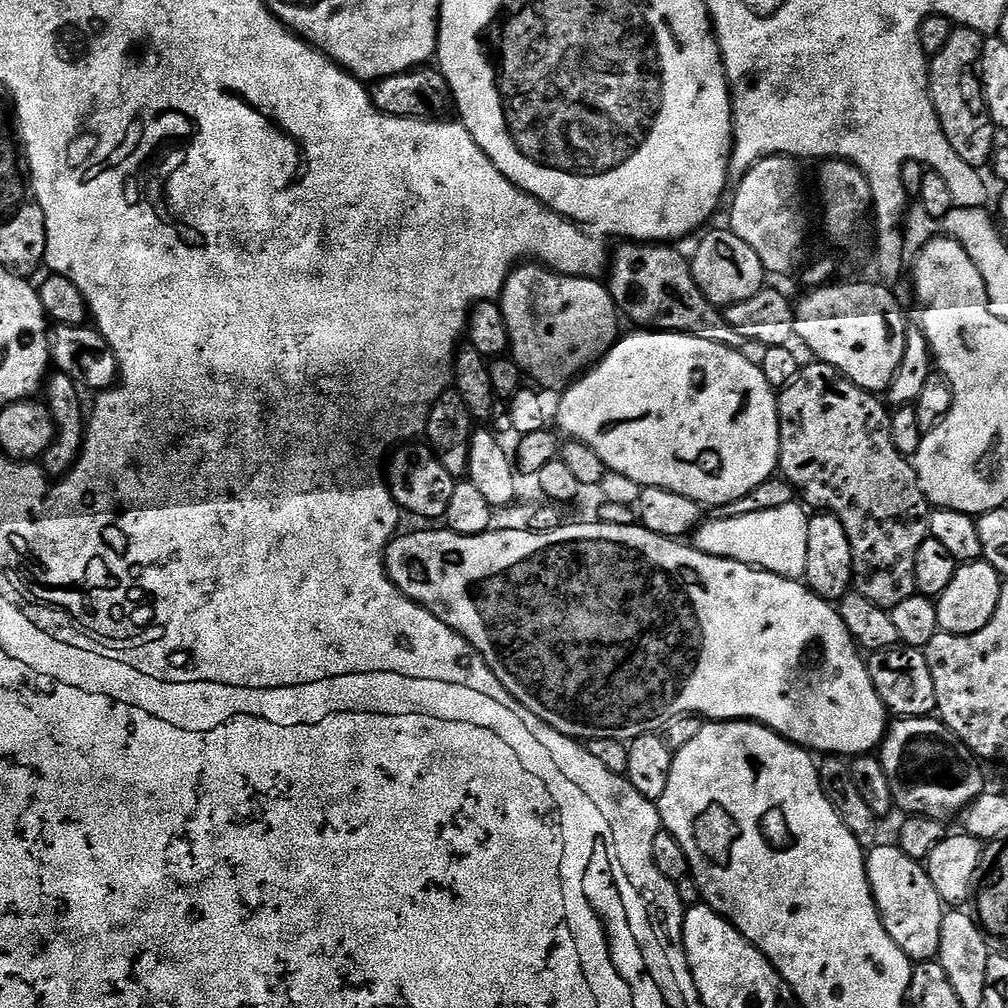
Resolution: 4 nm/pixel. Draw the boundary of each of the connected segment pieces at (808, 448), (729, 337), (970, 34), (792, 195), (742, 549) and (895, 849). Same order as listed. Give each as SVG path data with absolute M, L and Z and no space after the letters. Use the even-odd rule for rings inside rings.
M805 363L797 376L778 396L778 414L780 415L780 462L778 468L783 479L787 480L799 495L800 492L804 495L803 503L805 505L813 504L816 510L824 514L831 513L838 518L838 522L842 522L842 530L846 530L846 538L850 538L850 550L852 551L852 588L858 594L862 594L862 598L874 602L874 606L890 610L894 606L898 606L898 602L906 602L906 598L917 595L915 559L919 547L930 536L930 505L918 482L918 474L913 461L909 457L903 456L894 446L889 405L877 393L867 392L866 389L858 387L853 380L845 380L831 364L811 363Z
M624 242L619 245L617 252L613 251L610 263L606 269L606 287L616 303L619 315L633 320L635 327L640 330L653 332L681 332L694 338L706 338L710 342L718 342L727 348L743 349L746 341L730 322L726 322L723 311L717 305L710 303L698 290L694 282L692 266L687 255L679 252L679 247L669 246L664 242Z
M953 27L950 38L946 38L946 46L942 46L937 56L931 57L928 66L928 92L932 96L938 122L946 134L946 142L950 142L954 154L958 154L962 162L979 169L991 161L992 153L998 147L998 129L984 105L978 75L984 41L985 37L977 29Z
M767 156L738 181L736 193L735 188L731 193L730 230L758 254L765 273L771 275L773 272L776 276L788 276L805 263L804 239L808 232L804 229L804 212L800 209L804 200L800 197L800 168L796 164L799 163L790 156Z
M793 502L778 506L778 510L762 510L758 514L742 514L738 518L705 519L691 533L690 543L702 554L710 554L723 560L737 560L739 564L748 564L762 572L772 572L776 576L786 577L787 580L800 580L806 570L806 542L810 519L809 513L806 514L803 510L805 511L799 503Z
M883 842L877 843L867 853L864 865L882 926L886 926L886 934L894 938L896 945L908 955L909 960L936 960L940 955L946 905L938 890L934 890L934 882L930 882L927 867L921 861L907 856L895 843Z

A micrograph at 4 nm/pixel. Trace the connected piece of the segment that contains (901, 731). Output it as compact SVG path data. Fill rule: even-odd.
M935 715L919 716L909 720L893 719L884 742L878 749L878 755L892 791L892 803L908 816L932 816L936 820L944 820L952 815L955 817L986 791L984 772L980 769L981 761L973 756L970 749Z

